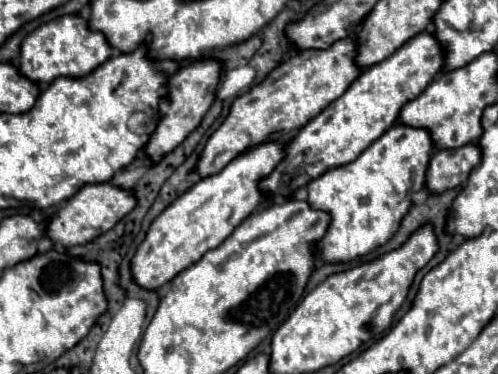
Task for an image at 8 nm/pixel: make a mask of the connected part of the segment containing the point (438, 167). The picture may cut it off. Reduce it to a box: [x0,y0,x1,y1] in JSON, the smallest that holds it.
[427,143,481,193]

